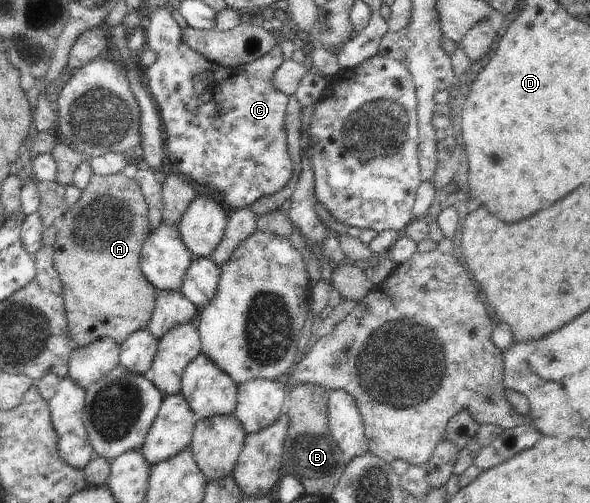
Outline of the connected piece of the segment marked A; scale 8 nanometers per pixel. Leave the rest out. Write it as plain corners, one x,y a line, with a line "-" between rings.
119,171
112,175
95,175
91,177
89,184
82,190
79,200
69,207
62,216
64,223
57,233
57,238
53,243
53,262
55,270
59,273
63,283
63,298
66,317
68,320
69,336
73,348
81,348
93,344
96,340
103,337
109,337
120,347
134,332
141,329
147,329
154,311
154,304
158,296
158,290
143,276
140,267
140,252
145,240
150,235
148,221
148,202
145,200
139,183
132,177
129,171

